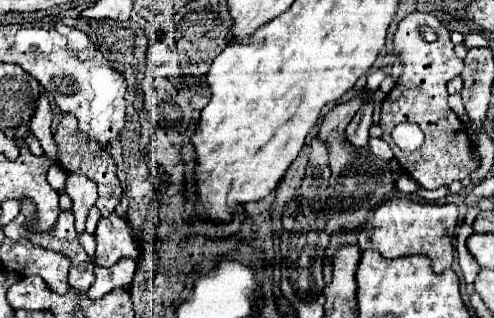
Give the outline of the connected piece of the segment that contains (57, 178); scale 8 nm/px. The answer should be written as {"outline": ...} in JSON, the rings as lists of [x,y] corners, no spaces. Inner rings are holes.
{"outline":[[[53,164],[47,173],[47,181],[54,189],[65,189],[66,172],[57,164]]]}

